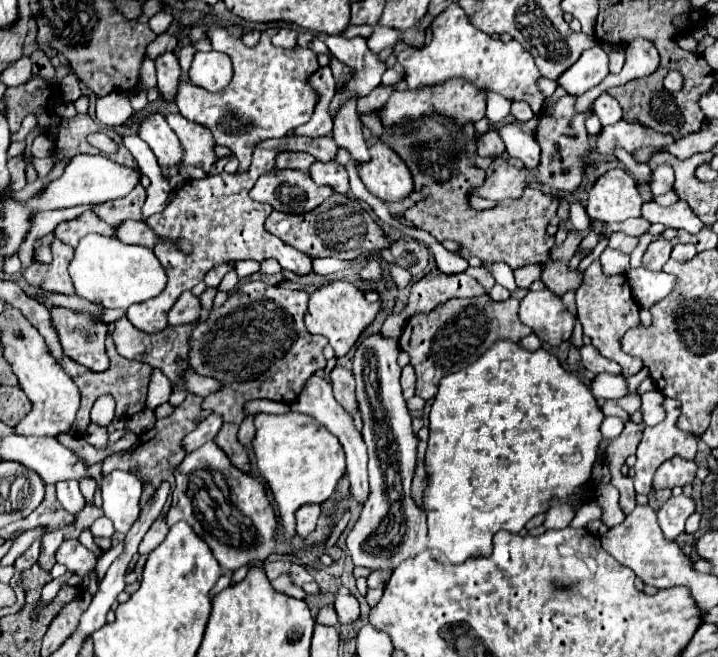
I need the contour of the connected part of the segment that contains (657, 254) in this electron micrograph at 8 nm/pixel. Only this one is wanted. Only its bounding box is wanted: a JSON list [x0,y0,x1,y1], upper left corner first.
[642,236,672,270]

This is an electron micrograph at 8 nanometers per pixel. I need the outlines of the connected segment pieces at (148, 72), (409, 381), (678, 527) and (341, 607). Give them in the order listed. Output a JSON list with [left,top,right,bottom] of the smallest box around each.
[[142,58,157,88],[402,364,416,400],[658,496,696,542],[334,594,360,624]]

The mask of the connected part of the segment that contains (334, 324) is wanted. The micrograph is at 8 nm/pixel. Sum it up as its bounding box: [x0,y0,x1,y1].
[304,280,380,356]

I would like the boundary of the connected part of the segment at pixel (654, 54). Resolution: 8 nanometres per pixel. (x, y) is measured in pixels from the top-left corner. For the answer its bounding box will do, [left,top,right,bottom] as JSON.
[576,38,658,112]

